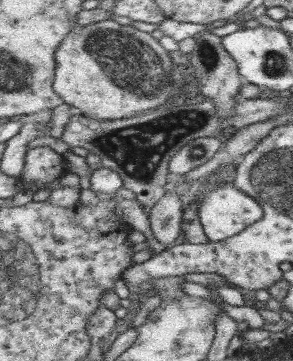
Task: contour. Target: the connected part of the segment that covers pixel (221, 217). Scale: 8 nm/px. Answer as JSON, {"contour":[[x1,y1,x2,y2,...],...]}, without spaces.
{"contour":[[234,181,218,185,205,196,203,202,202,210,198,215,207,236,212,241,225,241,236,237,265,217,263,203,256,196,253,197,246,190,241,189]]}

